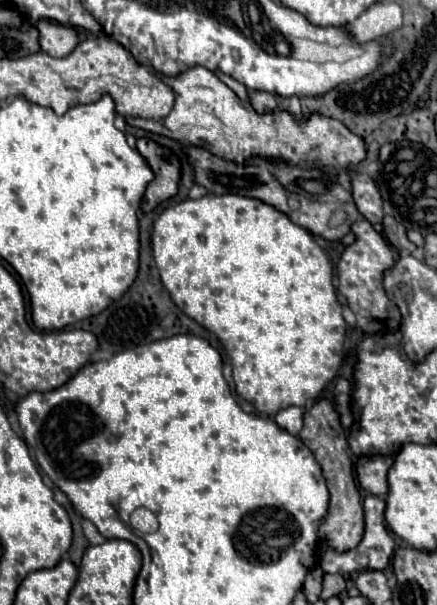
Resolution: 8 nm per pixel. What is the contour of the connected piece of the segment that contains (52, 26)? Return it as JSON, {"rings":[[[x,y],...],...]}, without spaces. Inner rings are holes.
{"rings":[[[42,19],[38,21],[36,29],[40,33],[40,49],[44,53],[50,53],[52,57],[68,55],[78,43],[76,31],[70,25],[60,25],[56,21]]]}

